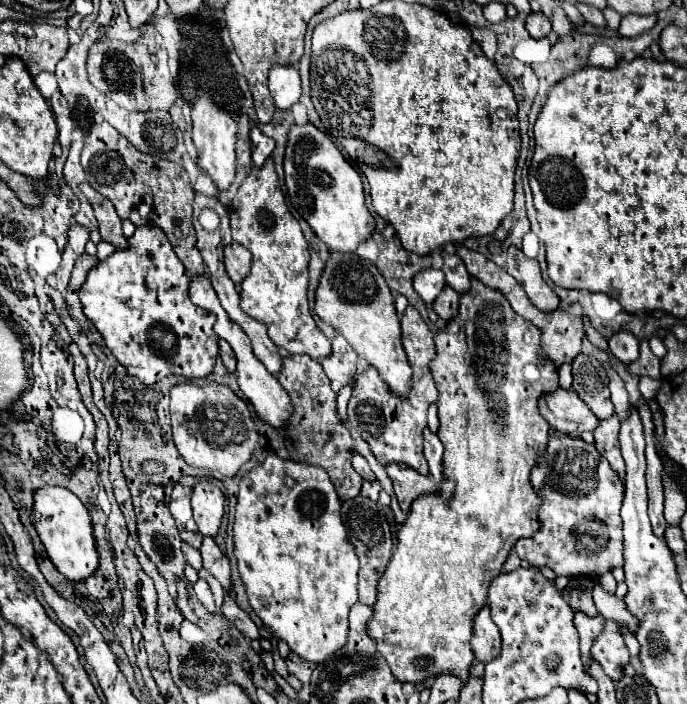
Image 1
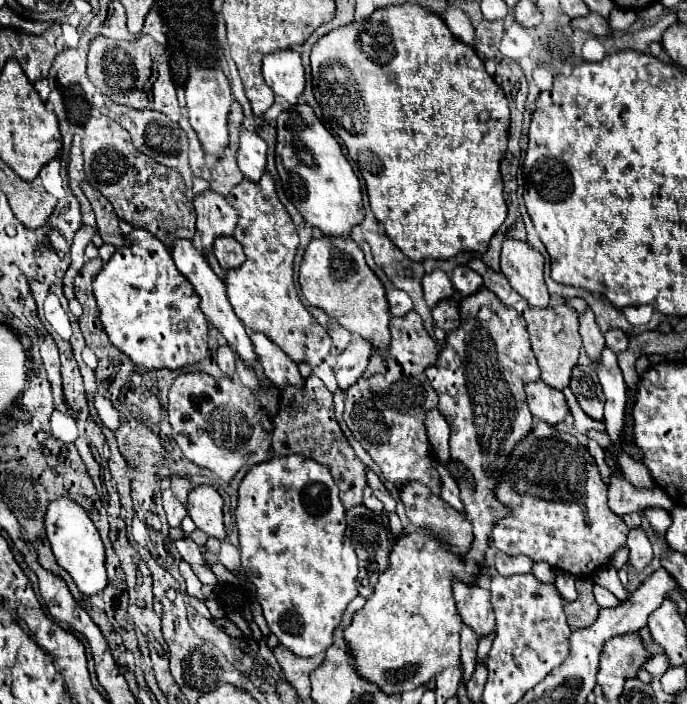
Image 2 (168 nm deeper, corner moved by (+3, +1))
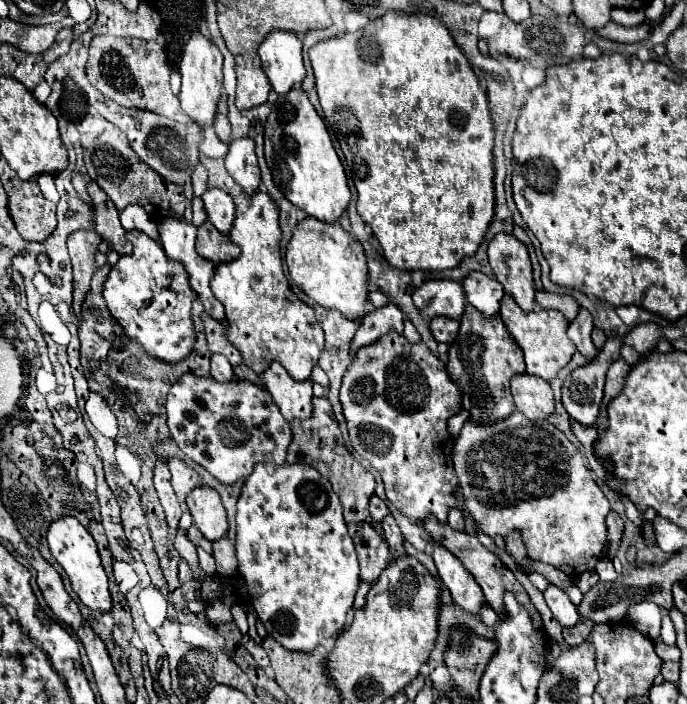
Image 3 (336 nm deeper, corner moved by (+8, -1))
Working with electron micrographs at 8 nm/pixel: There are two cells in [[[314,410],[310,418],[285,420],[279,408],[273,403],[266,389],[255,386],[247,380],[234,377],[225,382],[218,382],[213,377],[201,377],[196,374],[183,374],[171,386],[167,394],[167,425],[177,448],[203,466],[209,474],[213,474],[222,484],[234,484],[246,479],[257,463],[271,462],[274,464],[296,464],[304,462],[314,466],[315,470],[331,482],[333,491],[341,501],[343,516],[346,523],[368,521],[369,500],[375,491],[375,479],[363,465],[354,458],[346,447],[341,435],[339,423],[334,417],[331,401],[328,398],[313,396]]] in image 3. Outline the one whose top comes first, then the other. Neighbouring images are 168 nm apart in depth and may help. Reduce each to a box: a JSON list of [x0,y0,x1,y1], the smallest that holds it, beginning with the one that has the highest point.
[[167,374,292,484],[286,396,376,523]]

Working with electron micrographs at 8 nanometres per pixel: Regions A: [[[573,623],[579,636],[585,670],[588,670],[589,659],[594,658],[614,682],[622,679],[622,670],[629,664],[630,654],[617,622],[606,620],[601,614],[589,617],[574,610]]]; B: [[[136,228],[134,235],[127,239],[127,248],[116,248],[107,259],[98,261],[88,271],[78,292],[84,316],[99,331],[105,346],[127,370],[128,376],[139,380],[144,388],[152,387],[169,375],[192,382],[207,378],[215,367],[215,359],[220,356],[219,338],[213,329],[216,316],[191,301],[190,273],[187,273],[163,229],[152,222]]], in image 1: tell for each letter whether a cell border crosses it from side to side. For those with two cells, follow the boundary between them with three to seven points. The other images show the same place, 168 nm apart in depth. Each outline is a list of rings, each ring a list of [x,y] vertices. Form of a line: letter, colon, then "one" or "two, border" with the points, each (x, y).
A: two, border (605, 619), (602, 629), (592, 639), (590, 645), (590, 655), (592, 657)
B: one

